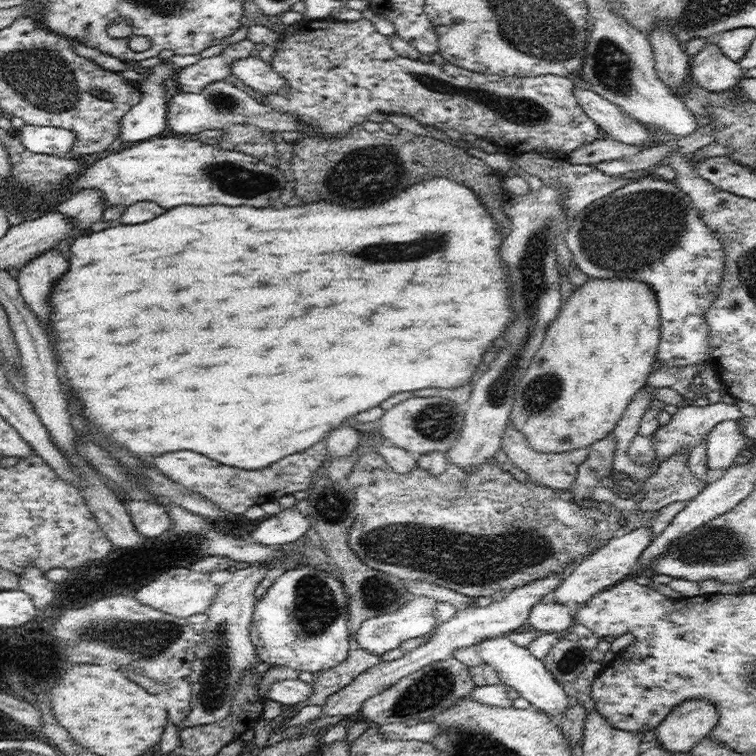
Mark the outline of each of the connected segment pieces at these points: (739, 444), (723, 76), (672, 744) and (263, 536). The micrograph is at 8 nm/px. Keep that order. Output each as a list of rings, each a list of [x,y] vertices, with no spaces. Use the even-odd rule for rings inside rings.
[[[725,420],[716,424],[707,437],[707,466],[710,469],[725,468],[732,466],[734,458],[742,453],[744,448],[749,448],[751,441],[742,434],[742,428],[737,420]]]
[[[708,39],[706,46],[690,57],[689,76],[710,93],[720,93],[736,87],[742,80],[741,66],[730,60],[715,39]]]
[[[688,699],[677,704],[654,729],[658,744],[673,753],[690,753],[718,724],[719,712],[713,702]]]
[[[295,506],[283,508],[276,515],[266,516],[251,534],[250,540],[268,546],[280,546],[302,538],[312,525],[309,517],[300,513]]]

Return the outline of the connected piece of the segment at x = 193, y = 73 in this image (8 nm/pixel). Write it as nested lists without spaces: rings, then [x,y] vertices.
[[[248,39],[231,43],[220,54],[201,58],[195,64],[186,66],[176,74],[178,93],[198,93],[211,82],[229,80],[232,77],[231,66],[235,60],[249,57],[254,50],[254,43]]]

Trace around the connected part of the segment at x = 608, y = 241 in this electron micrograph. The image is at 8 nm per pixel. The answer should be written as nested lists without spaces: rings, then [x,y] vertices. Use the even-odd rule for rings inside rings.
[[[640,174],[637,178],[626,183],[622,188],[611,192],[608,197],[599,198],[597,201],[591,202],[580,214],[575,216],[574,224],[569,227],[565,234],[565,242],[569,250],[573,254],[573,261],[578,265],[578,268],[589,278],[629,278],[646,282],[654,288],[656,296],[658,296],[658,306],[660,306],[660,345],[656,351],[656,362],[659,362],[663,367],[667,366],[688,366],[700,364],[710,356],[709,339],[710,327],[706,324],[706,310],[712,306],[712,302],[718,298],[720,291],[721,276],[725,269],[724,251],[722,243],[718,235],[710,230],[706,223],[700,218],[693,202],[690,202],[690,197],[681,189],[674,181],[667,181],[655,175],[645,176]]]

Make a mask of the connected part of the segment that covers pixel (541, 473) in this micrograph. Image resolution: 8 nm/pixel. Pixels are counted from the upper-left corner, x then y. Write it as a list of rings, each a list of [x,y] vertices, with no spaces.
[[[510,423],[501,440],[501,449],[506,452],[509,460],[514,465],[520,467],[529,479],[537,485],[552,487],[553,489],[566,490],[570,488],[572,482],[577,477],[577,468],[582,464],[585,456],[585,450],[574,450],[565,453],[545,453],[535,451],[526,437],[514,428],[514,424]]]

